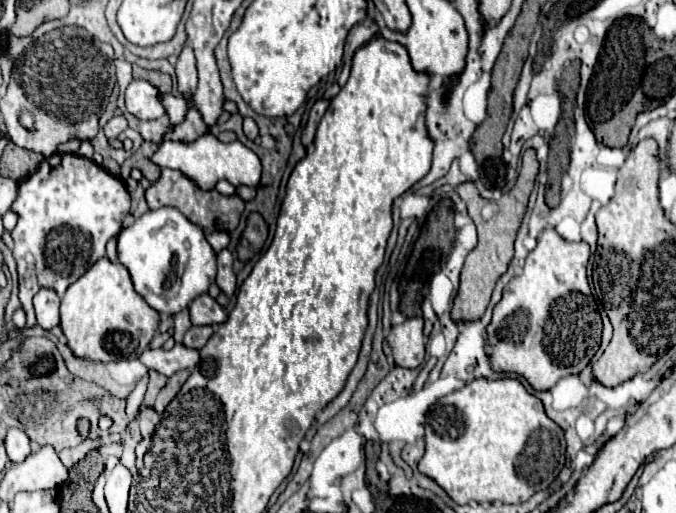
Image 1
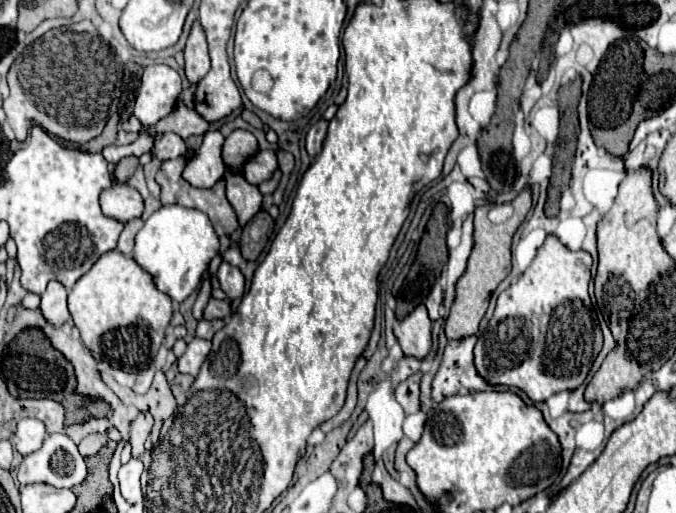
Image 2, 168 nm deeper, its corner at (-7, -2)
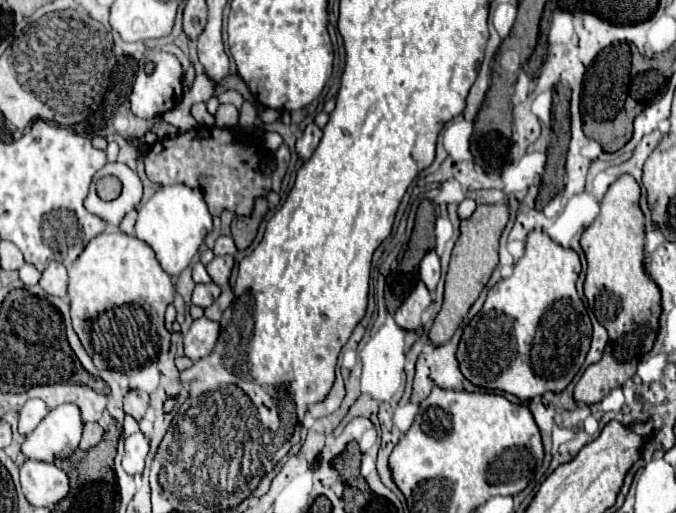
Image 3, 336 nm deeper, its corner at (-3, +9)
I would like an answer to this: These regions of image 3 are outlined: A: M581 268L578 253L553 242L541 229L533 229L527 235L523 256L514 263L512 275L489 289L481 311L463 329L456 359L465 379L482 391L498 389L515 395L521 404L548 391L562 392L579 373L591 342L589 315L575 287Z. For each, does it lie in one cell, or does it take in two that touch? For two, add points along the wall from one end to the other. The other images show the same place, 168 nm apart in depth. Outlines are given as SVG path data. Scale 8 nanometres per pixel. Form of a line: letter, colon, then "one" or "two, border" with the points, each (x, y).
A: one

